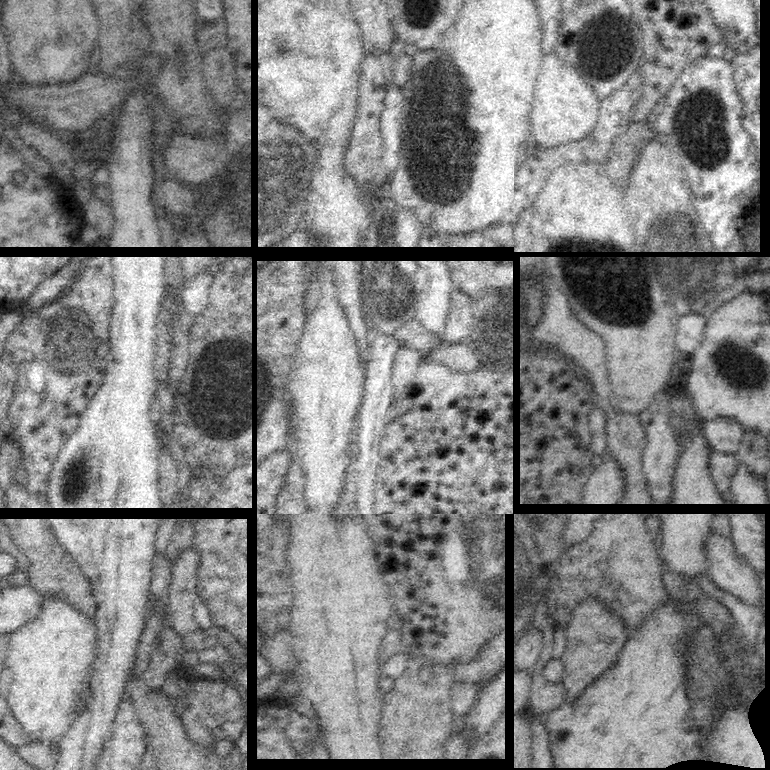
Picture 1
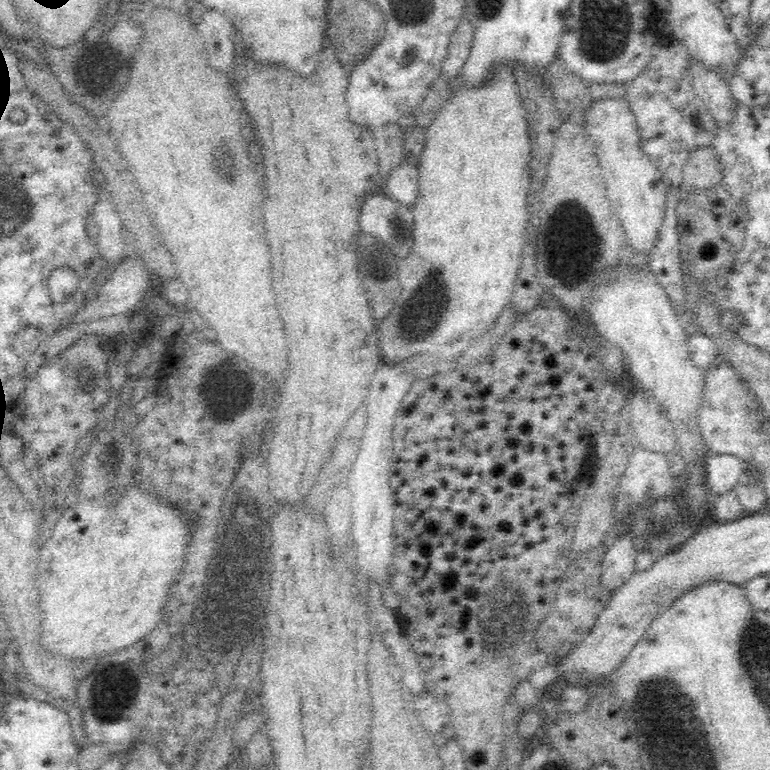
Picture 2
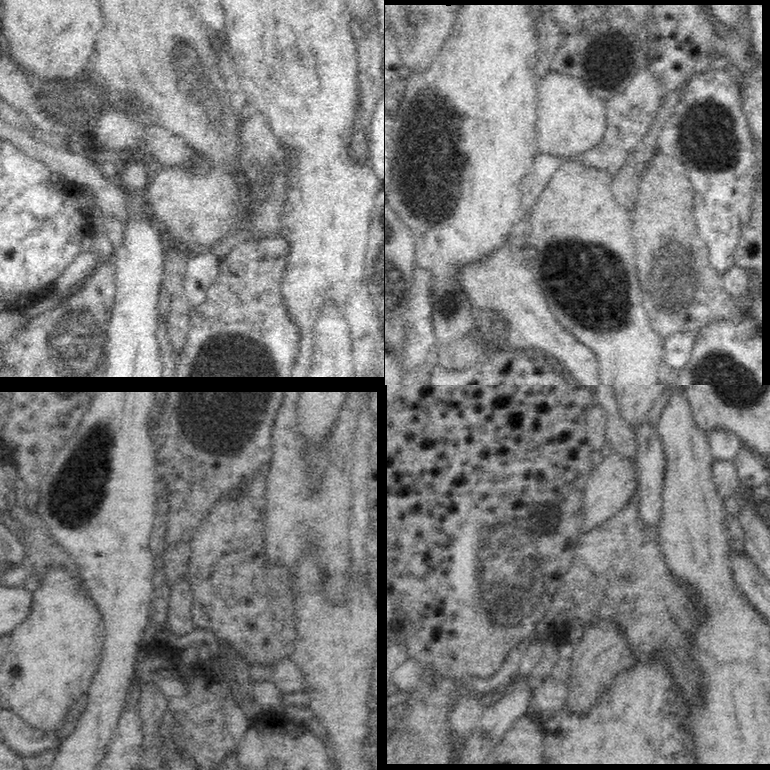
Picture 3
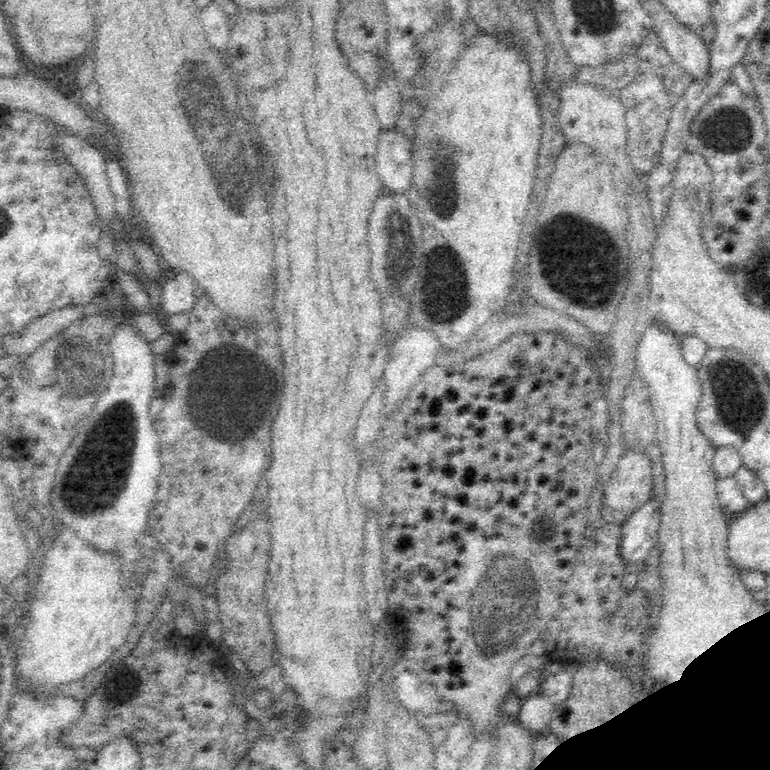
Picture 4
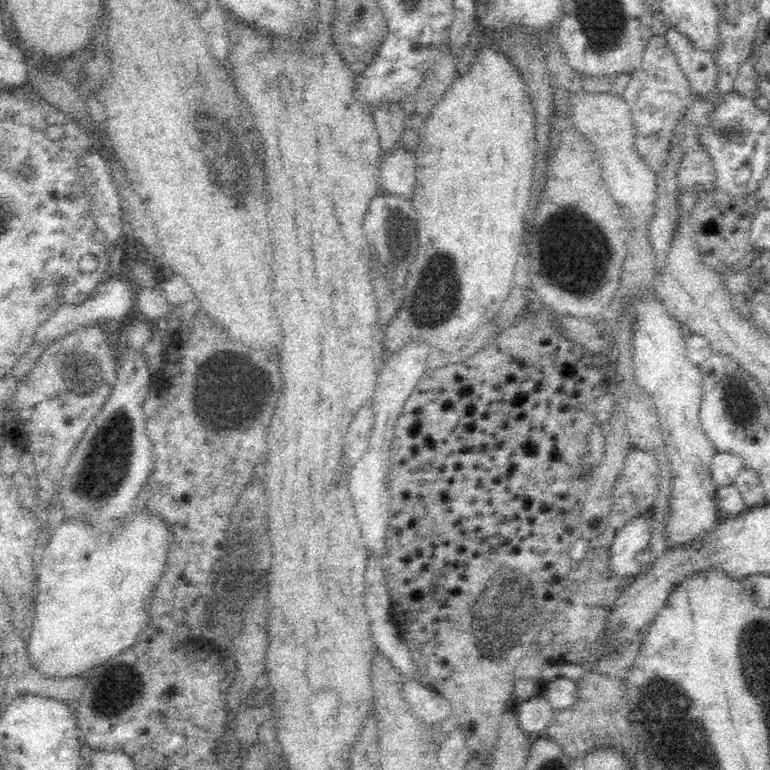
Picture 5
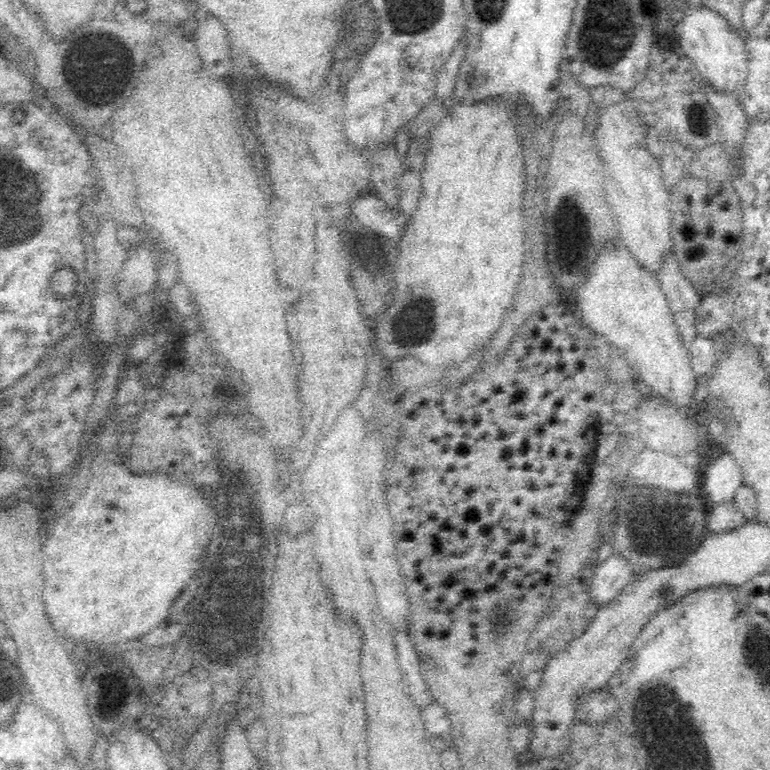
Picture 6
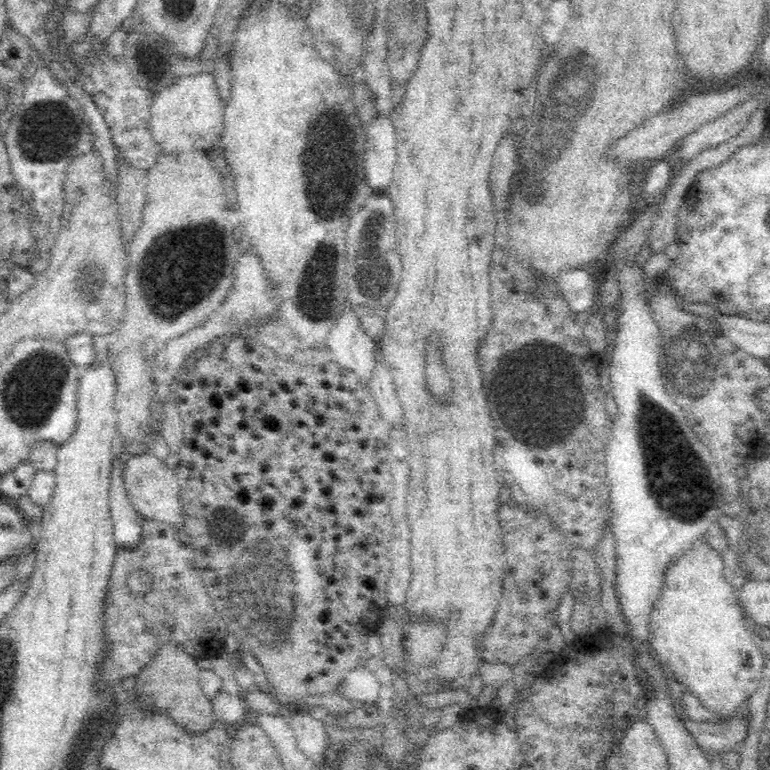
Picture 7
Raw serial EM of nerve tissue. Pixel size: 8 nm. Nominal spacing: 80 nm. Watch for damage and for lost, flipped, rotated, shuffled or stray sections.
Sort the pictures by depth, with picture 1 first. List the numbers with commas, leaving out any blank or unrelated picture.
1, 3, 7, 4, 5, 2, 6

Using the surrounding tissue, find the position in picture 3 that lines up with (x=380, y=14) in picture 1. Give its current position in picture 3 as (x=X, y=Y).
(x=377, y=15)

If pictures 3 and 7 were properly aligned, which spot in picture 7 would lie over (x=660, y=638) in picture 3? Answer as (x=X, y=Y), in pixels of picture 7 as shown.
(x=111, y=645)

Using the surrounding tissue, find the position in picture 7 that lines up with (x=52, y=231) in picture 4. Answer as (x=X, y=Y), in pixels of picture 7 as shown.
(x=717, y=231)

